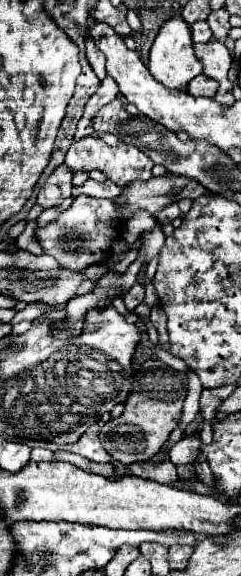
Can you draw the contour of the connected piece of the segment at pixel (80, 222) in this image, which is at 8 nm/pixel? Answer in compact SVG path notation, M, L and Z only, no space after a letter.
M79 194L73 204L59 214L57 220L47 226L35 228L35 238L39 240L43 252L53 256L61 268L85 272L85 268L105 262L105 258L111 254L113 240L121 236L121 224L123 218L119 218L119 212L115 210L115 204L111 200Z

